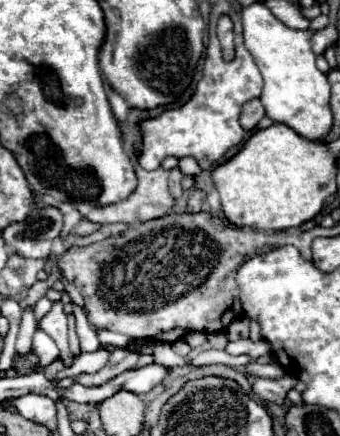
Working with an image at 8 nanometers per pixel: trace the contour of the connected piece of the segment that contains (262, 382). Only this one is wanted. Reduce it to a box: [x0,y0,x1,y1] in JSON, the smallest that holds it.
[252,375,296,403]

